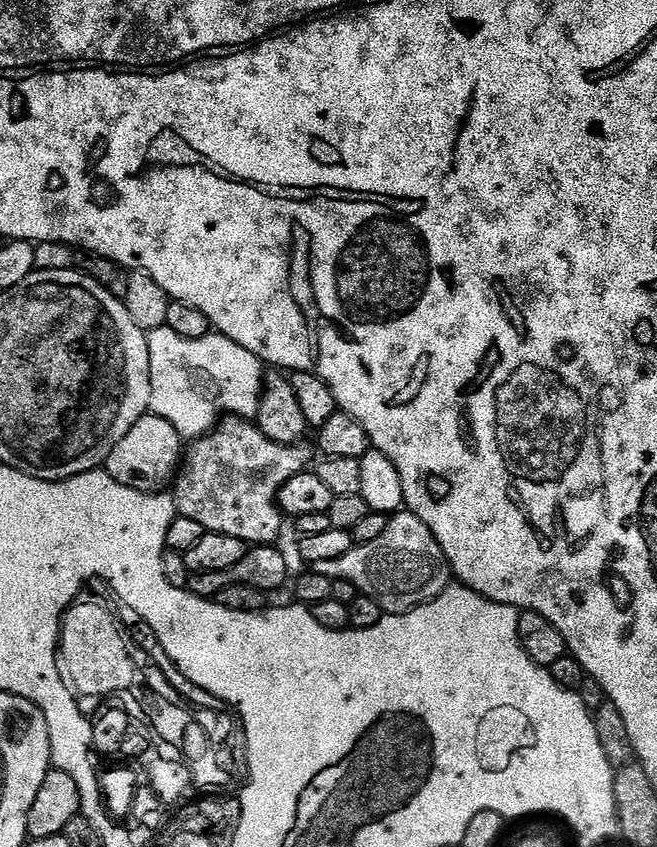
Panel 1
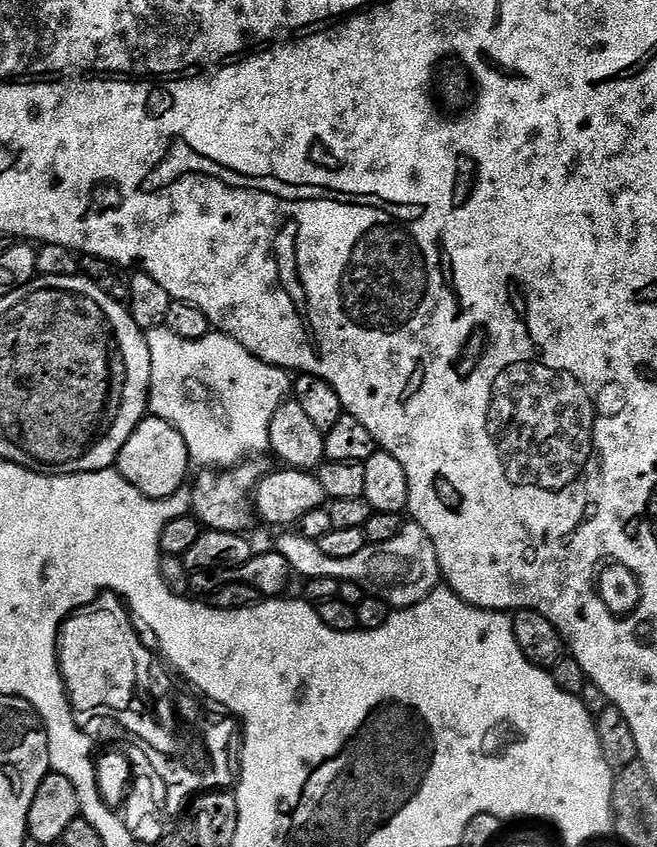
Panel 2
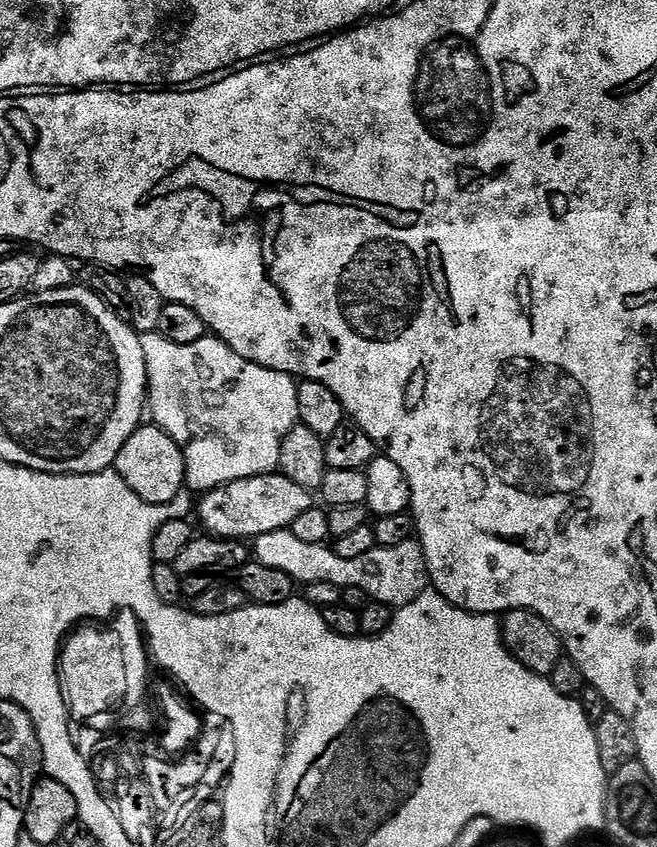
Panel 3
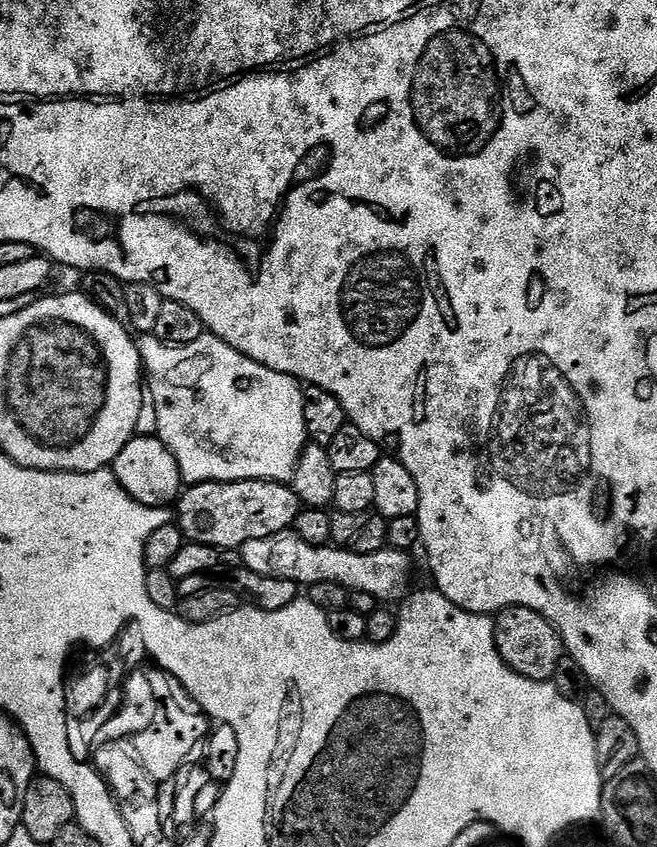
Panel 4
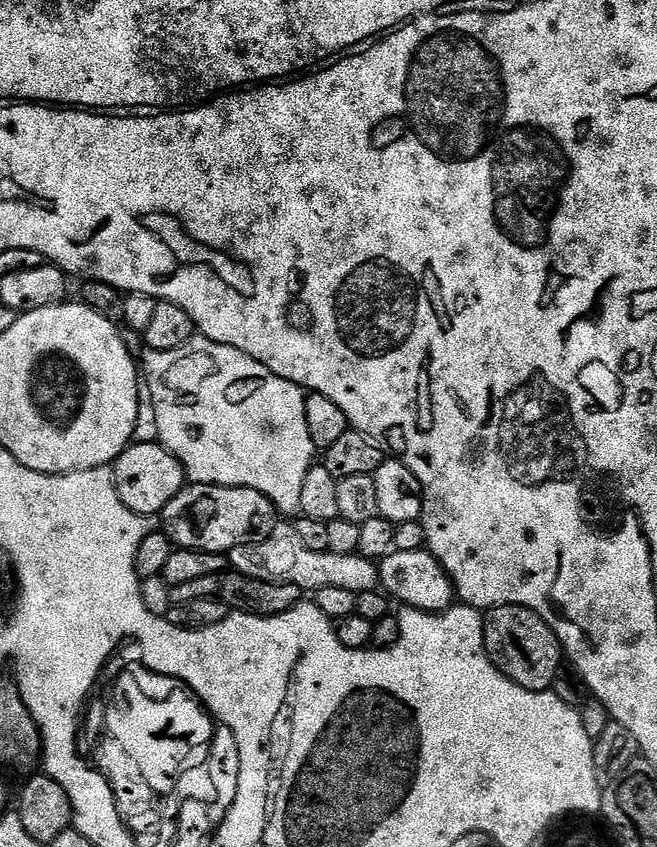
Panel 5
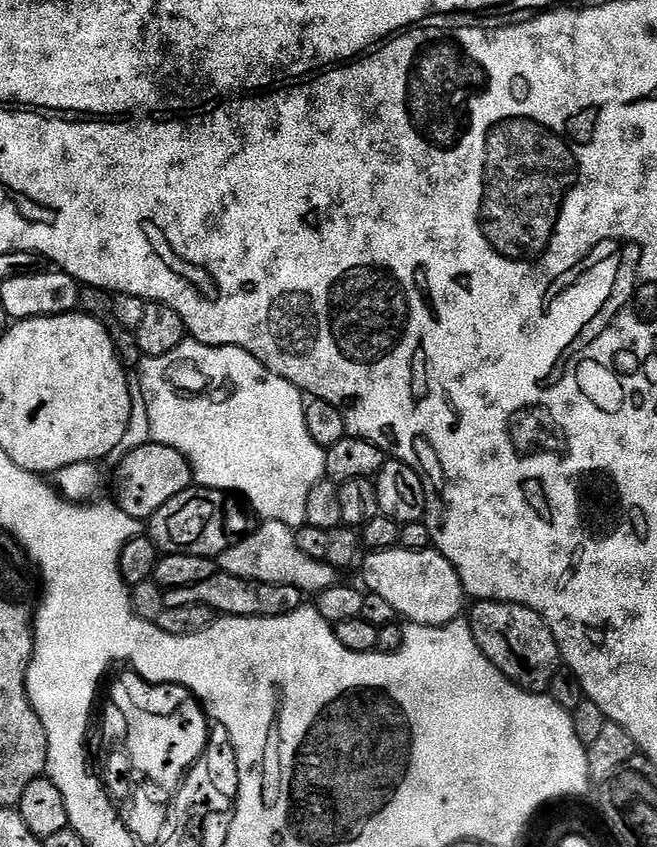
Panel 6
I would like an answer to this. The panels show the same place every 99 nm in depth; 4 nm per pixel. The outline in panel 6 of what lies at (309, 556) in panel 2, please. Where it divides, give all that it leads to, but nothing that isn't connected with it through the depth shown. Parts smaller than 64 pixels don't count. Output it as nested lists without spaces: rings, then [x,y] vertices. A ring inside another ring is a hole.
[[[267,519],[260,525],[261,528],[253,527],[247,536],[229,543],[228,549],[218,557],[219,571],[254,582],[294,586],[301,594],[330,590],[330,586],[338,582],[338,569],[324,560],[309,558],[302,554],[302,550],[298,550],[296,534],[290,525]]]

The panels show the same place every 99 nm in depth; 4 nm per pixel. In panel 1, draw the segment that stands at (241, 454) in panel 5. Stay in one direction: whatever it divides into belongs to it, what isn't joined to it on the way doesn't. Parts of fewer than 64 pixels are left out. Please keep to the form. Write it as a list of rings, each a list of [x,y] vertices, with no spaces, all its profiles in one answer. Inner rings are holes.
[[[166,327],[156,328],[147,333],[147,337],[150,350],[149,413],[166,418],[180,432],[181,439],[193,440],[205,436],[216,427],[225,414],[241,418],[255,417],[260,405],[266,368],[258,357],[250,354],[250,350],[238,346],[238,342],[219,334],[209,334],[197,340],[178,338],[174,330]]]

